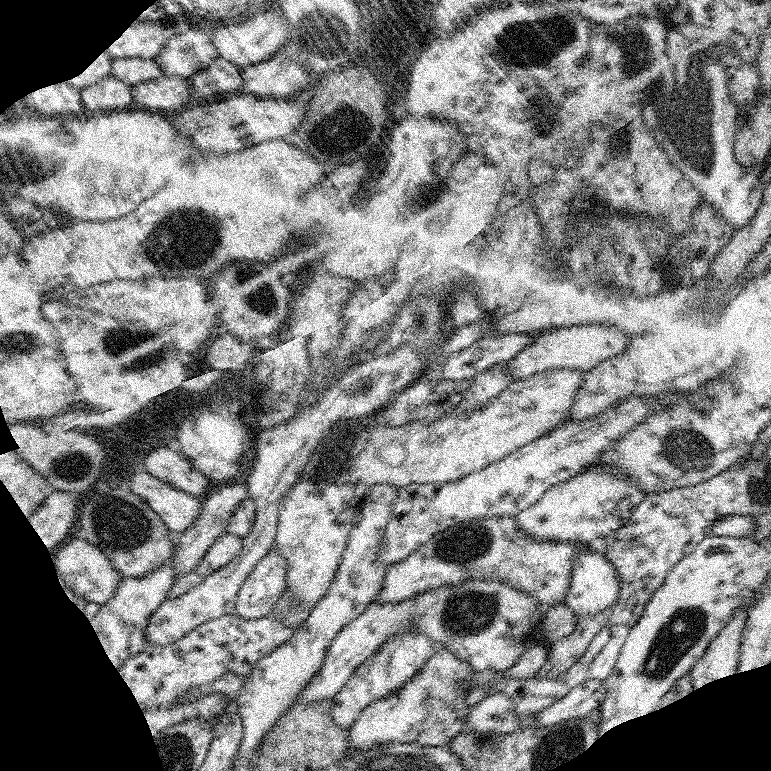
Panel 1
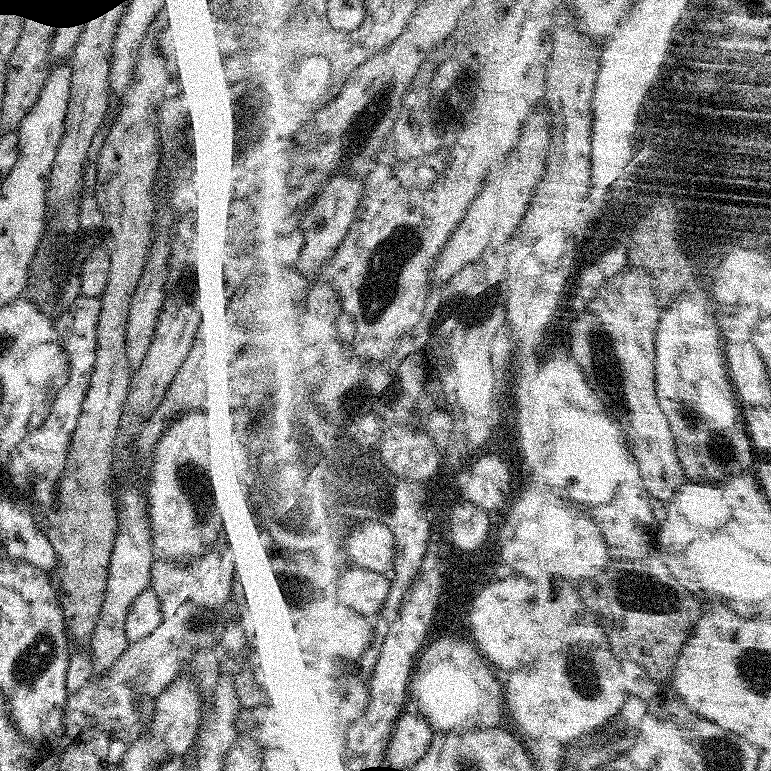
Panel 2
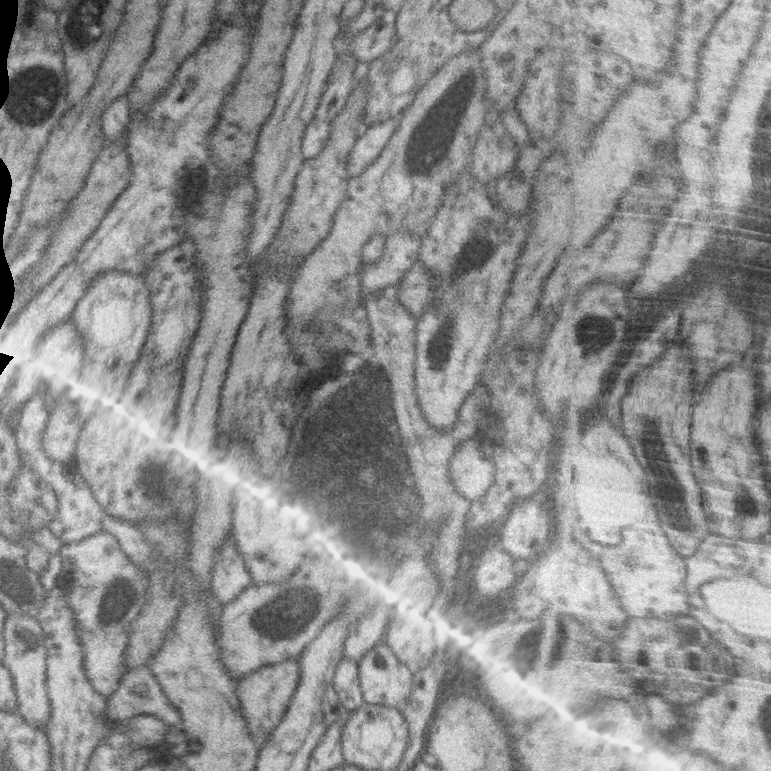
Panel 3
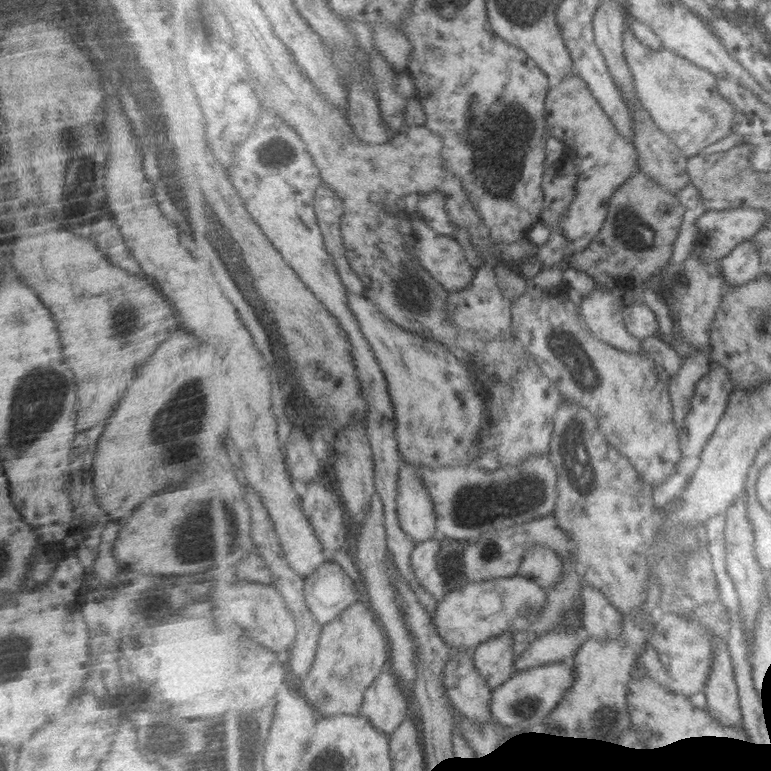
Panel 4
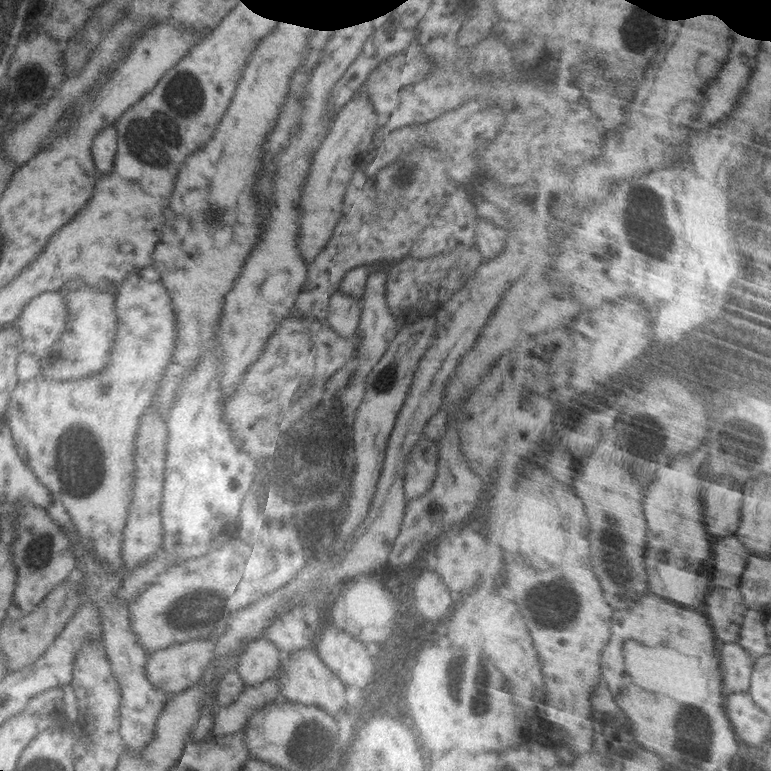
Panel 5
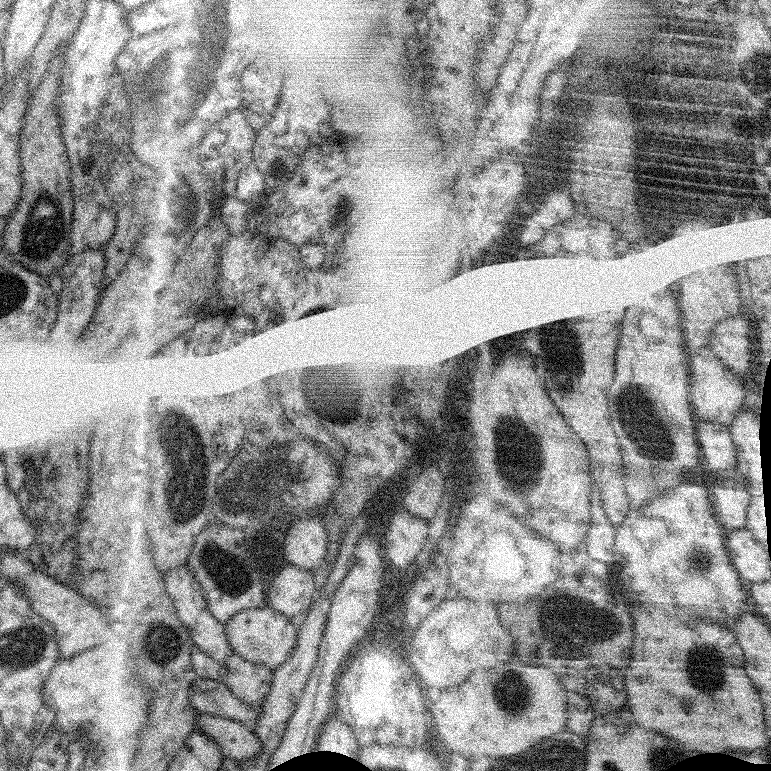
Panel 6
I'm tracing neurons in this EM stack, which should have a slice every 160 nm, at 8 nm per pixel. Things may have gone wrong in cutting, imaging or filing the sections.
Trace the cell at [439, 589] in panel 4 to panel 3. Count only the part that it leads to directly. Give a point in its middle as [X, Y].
[409, 638]

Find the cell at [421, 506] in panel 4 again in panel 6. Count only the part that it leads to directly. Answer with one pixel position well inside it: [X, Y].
[305, 545]

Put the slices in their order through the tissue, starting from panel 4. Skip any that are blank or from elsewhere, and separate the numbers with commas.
4, 6, 2, 3, 5, 1

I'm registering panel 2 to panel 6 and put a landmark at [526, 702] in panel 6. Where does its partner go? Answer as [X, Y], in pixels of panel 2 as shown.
[589, 670]

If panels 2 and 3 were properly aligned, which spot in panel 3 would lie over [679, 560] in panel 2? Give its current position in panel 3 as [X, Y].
[702, 602]

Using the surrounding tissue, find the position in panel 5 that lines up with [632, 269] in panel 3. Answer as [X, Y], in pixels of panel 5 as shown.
[592, 307]

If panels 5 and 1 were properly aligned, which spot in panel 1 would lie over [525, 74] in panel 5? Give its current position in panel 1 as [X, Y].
[686, 94]

